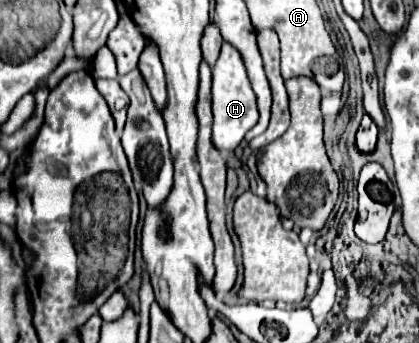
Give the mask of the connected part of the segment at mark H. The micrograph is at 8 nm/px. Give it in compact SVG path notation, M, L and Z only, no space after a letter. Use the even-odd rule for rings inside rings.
M223 42L219 60L213 68L213 140L215 146L223 152L231 152L239 146L243 136L257 124L257 96L253 94L251 80L243 66L239 52Z

